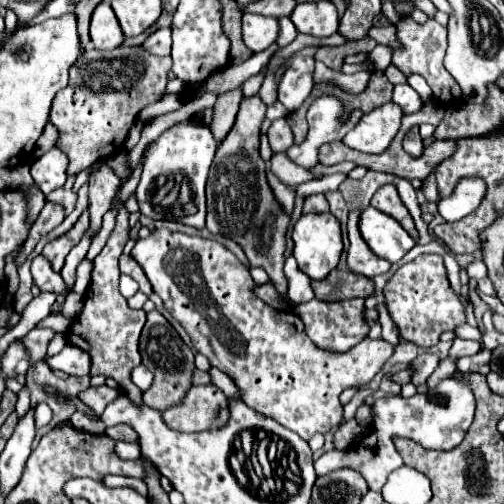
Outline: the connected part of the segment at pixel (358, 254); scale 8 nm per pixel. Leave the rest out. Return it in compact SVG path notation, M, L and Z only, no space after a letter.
M356 211L356 213L350 213L350 217L348 217L348 239L350 239L348 267L350 267L350 271L364 275L364 277L374 277L374 275L386 273L390 269L390 263L386 259L380 259L366 247L366 243L358 231L358 215L360 213Z

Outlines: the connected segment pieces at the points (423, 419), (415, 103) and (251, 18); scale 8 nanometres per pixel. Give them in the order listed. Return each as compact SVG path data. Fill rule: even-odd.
M454 377L440 381L440 385L426 395L414 395L410 399L386 395L376 399L372 405L374 409L374 427L372 433L368 433L358 445L346 449L346 451L328 451L318 461L314 461L314 469L318 475L328 475L338 469L354 469L358 471L368 483L372 491L380 491L388 479L388 475L402 465L402 457L396 451L394 437L406 437L416 443L420 443L426 449L438 449L438 451L450 451L456 445L462 443L472 417L474 417L474 395L464 385L458 383Z
M394 85L392 101L398 103L404 109L404 113L414 113L414 111L422 109L422 99L410 85Z
M242 15L242 39L246 47L254 53L268 49L278 35L278 19L264 15Z

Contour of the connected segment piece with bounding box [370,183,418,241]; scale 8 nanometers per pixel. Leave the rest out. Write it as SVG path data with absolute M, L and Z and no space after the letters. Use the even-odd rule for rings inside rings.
M388 183L388 185L380 187L380 189L374 193L370 205L376 207L376 209L380 209L380 211L384 211L384 213L388 213L390 217L394 217L394 219L412 235L414 241L418 239L418 231L416 231L416 227L414 227L414 219L410 217L408 209L404 209L404 203L402 203L402 199L400 199L400 195L398 195L398 191L396 191L394 185Z

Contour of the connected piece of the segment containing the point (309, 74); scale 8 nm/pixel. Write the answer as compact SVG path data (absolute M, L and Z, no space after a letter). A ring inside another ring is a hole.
M292 57L278 85L278 101L292 113L304 103L314 87L314 59Z

